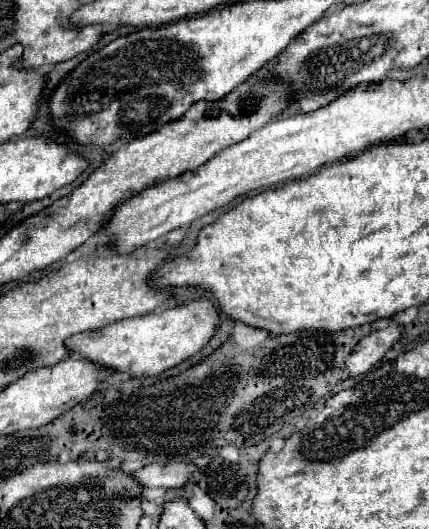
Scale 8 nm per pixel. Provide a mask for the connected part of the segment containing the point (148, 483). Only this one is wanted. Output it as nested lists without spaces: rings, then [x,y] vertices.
[[[167,462],[167,464],[149,464],[131,473],[142,486],[138,500],[143,502],[143,489],[181,488],[187,480],[197,476],[199,468],[193,462]]]

